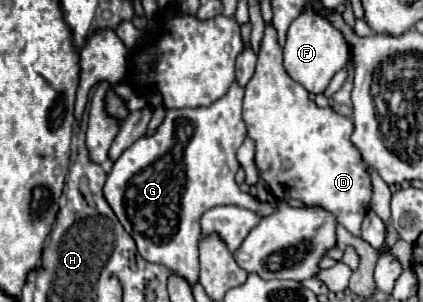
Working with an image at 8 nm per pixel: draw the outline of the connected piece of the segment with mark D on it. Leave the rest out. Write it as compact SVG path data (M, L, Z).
M265 27L257 71L245 87L243 121L257 147L259 175L275 199L299 199L305 205L319 205L333 213L347 231L361 231L373 185L359 149L351 143L353 121L331 107L317 107L307 97L307 89L285 73L283 51L277 45L273 27Z

